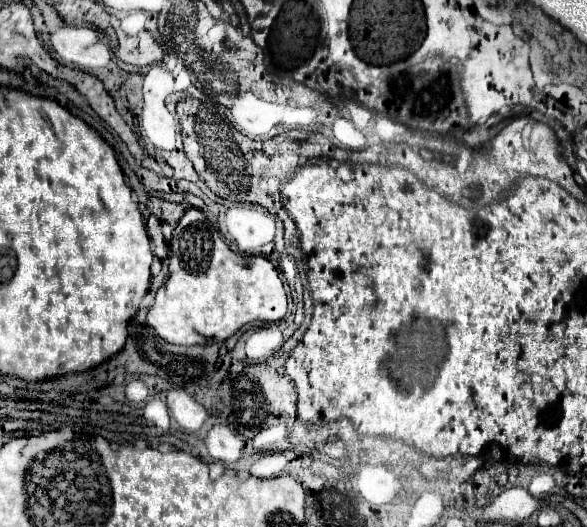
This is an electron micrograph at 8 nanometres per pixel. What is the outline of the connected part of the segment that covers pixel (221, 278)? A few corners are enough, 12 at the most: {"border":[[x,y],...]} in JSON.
{"border":[[187,208],[147,324],[179,346],[287,310],[277,268]]}

